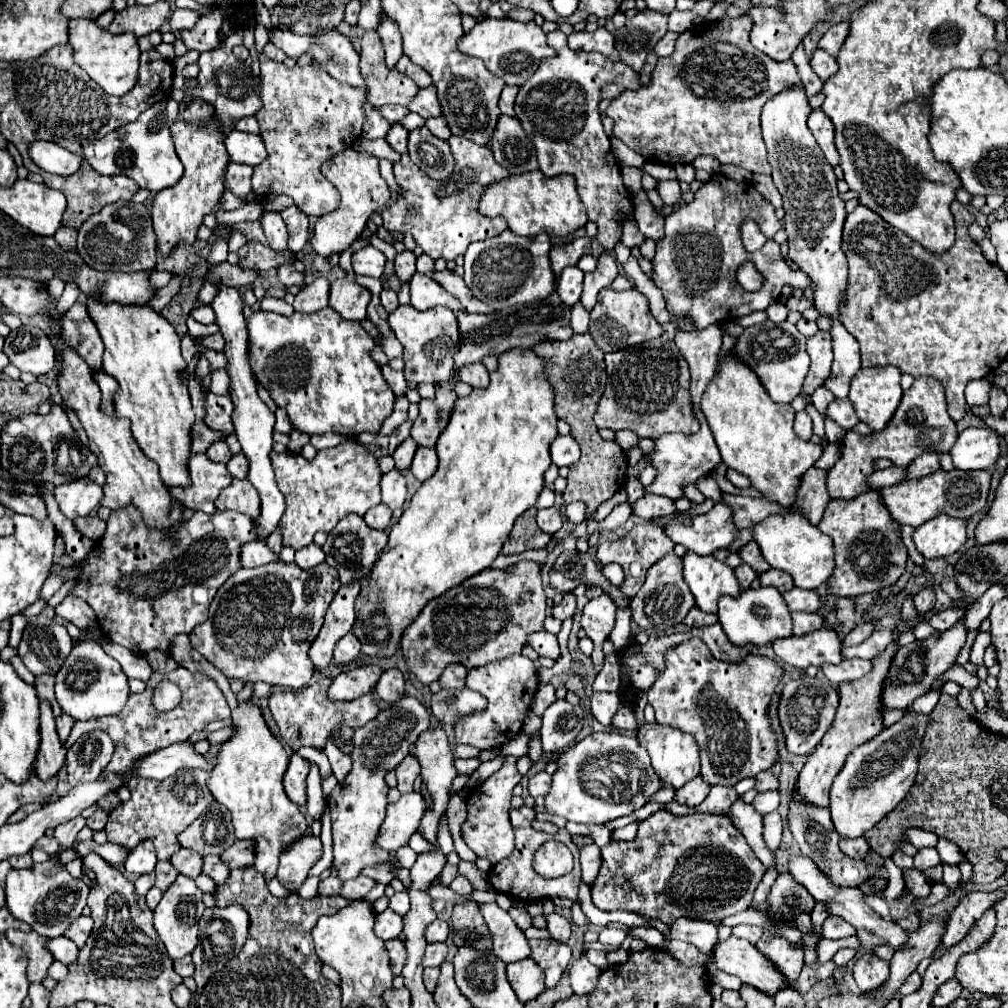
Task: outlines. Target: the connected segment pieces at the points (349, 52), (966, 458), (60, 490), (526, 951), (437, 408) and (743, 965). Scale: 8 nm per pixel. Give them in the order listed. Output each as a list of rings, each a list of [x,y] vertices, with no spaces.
[[[274,29],[272,43],[292,59],[300,59],[304,53],[310,53],[314,63],[318,63],[324,71],[328,71],[340,83],[348,83],[348,85],[354,85],[354,87],[364,87],[364,79],[362,79],[360,67],[358,67],[360,55],[354,51],[348,37],[344,37],[338,29],[328,29],[328,31],[320,29],[320,31],[310,33],[310,35],[294,35],[290,31],[276,31]]]
[[[968,427],[960,431],[956,443],[950,449],[950,457],[956,469],[988,469],[1000,455],[998,435],[992,429]]]
[[[74,479],[74,481],[58,485],[54,489],[54,497],[58,501],[60,511],[68,519],[86,517],[92,509],[100,505],[102,487],[88,479]]]
[[[480,903],[480,911],[494,937],[492,953],[498,955],[500,961],[510,965],[530,955],[530,945],[524,933],[516,927],[506,911],[502,911],[496,903]]]
[[[454,375],[448,383],[442,383],[436,387],[436,397],[434,399],[422,399],[420,401],[420,415],[418,419],[412,423],[412,439],[422,445],[422,447],[434,447],[436,439],[440,435],[440,431],[446,427],[448,419],[450,419],[450,411],[454,407],[454,391],[452,385],[454,381],[458,381],[458,377]]]
[[[732,935],[726,941],[716,943],[714,963],[724,973],[740,977],[744,983],[754,985],[768,997],[776,997],[776,993],[784,989],[796,991],[796,987],[786,981],[782,971],[746,939]]]

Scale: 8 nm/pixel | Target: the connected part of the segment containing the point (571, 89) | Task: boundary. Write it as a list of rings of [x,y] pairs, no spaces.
[[[552,31],[548,35],[548,45],[556,49],[556,57],[542,59],[538,71],[520,87],[518,97],[516,97],[516,119],[520,121],[522,129],[532,137],[532,143],[536,147],[538,155],[538,165],[540,171],[546,177],[556,177],[560,173],[570,173],[576,177],[578,183],[578,195],[582,203],[586,205],[588,219],[598,225],[596,239],[604,247],[604,251],[614,251],[614,247],[622,239],[622,229],[628,221],[634,221],[632,213],[632,201],[630,193],[626,191],[620,175],[620,165],[612,157],[610,149],[610,139],[602,129],[600,113],[598,113],[598,103],[600,103],[600,89],[606,83],[624,83],[624,89],[638,89],[640,81],[638,75],[626,67],[624,63],[612,63],[600,53],[586,53],[586,51],[572,51],[566,45],[566,35],[562,31]]]

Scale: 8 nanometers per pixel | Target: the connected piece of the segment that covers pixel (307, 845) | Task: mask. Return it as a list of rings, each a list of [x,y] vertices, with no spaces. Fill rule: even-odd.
[[[304,835],[302,839],[296,839],[288,851],[280,855],[278,865],[278,881],[290,891],[296,893],[300,885],[306,881],[310,867],[320,859],[322,855],[322,843],[314,835]]]

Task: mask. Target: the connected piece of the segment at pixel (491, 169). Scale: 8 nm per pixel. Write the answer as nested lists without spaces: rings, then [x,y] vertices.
[[[452,135],[450,147],[456,159],[456,167],[454,167],[456,171],[452,173],[450,179],[444,181],[436,181],[428,177],[422,169],[418,169],[410,161],[408,155],[402,155],[400,161],[394,163],[394,177],[402,193],[398,195],[396,203],[392,203],[386,211],[382,211],[384,227],[388,231],[412,233],[416,243],[424,249],[426,255],[430,255],[432,259],[444,257],[446,261],[464,255],[472,241],[490,239],[506,229],[504,219],[486,219],[484,215],[480,215],[478,199],[488,183],[510,175],[506,167],[494,161],[492,151],[486,145],[478,145],[460,135]]]

